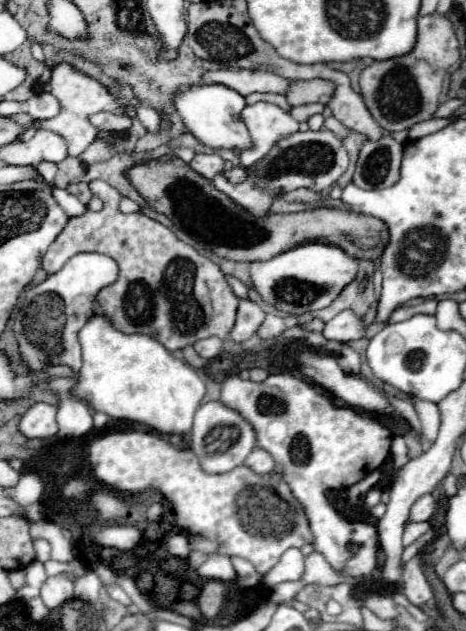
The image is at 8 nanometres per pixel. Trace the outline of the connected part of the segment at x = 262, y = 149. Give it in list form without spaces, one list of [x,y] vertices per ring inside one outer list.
[[[267,102],[245,106],[241,112],[241,120],[251,134],[251,148],[233,150],[233,152],[239,156],[241,166],[245,168],[261,160],[279,140],[299,130],[299,122],[293,120],[289,112]]]

